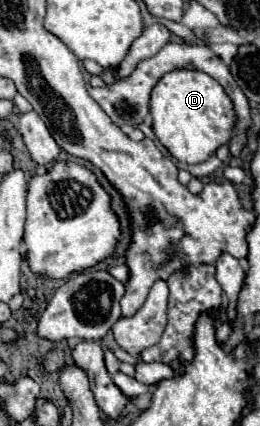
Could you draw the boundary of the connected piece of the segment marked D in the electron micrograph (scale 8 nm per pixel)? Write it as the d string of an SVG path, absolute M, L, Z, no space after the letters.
M195 69L165 73L151 91L149 111L155 137L181 163L203 163L233 135L235 113L231 99L213 77Z

